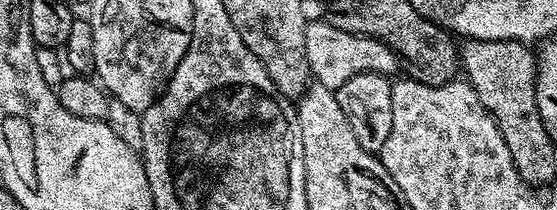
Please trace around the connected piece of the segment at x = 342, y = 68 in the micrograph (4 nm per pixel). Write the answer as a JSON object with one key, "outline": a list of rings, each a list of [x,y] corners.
{"outline":[[[326,19],[309,20],[306,27],[306,59],[312,68],[315,84],[330,90],[337,90],[346,83],[346,79],[354,79],[354,75],[363,73],[382,73],[392,75],[398,69],[398,58],[386,43],[373,37],[363,37],[350,31],[342,31],[334,27]]]}

